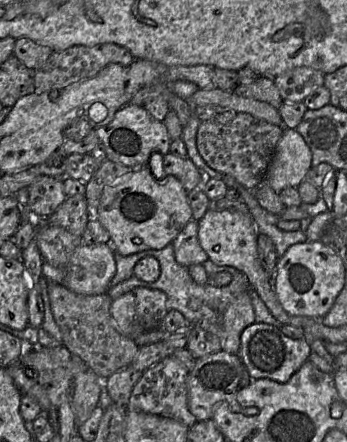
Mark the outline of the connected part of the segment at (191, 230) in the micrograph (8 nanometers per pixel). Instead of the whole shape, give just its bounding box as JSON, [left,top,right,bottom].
[172,220,208,267]

